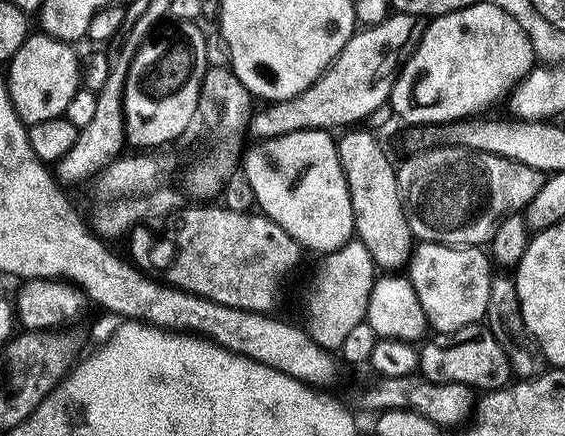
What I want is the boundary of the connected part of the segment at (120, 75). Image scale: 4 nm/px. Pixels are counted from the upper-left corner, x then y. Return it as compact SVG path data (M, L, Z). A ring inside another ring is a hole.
M112 40L106 43L107 48L107 75L104 83L95 95L97 109L93 111L93 120L81 127L79 139L65 152L58 162L54 163L53 173L60 183L83 182L94 179L104 171L111 162L124 153L127 136L127 119L123 116L123 89L127 79L124 59L121 56L121 41Z

